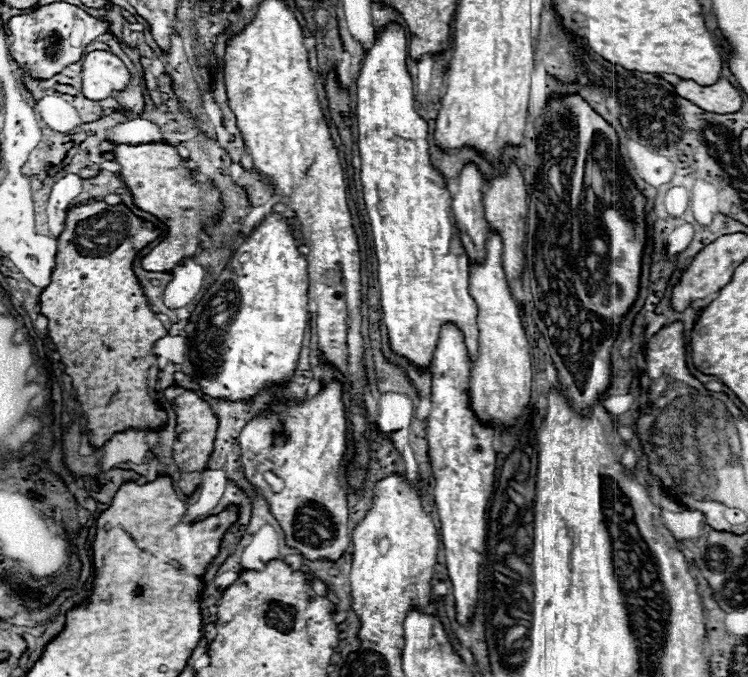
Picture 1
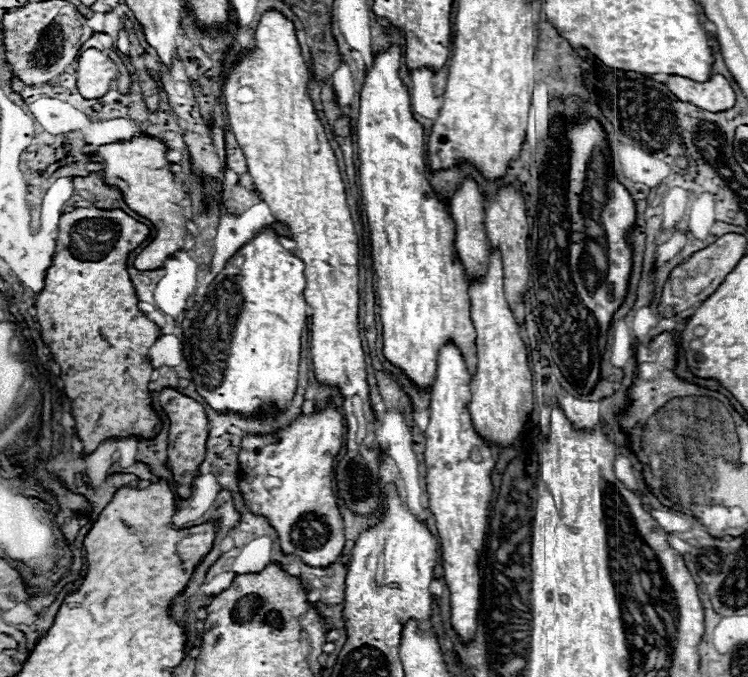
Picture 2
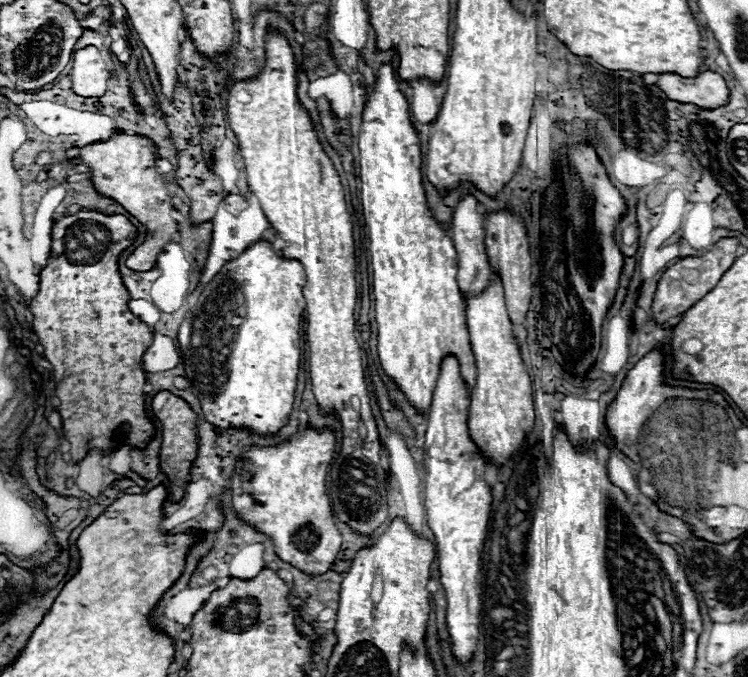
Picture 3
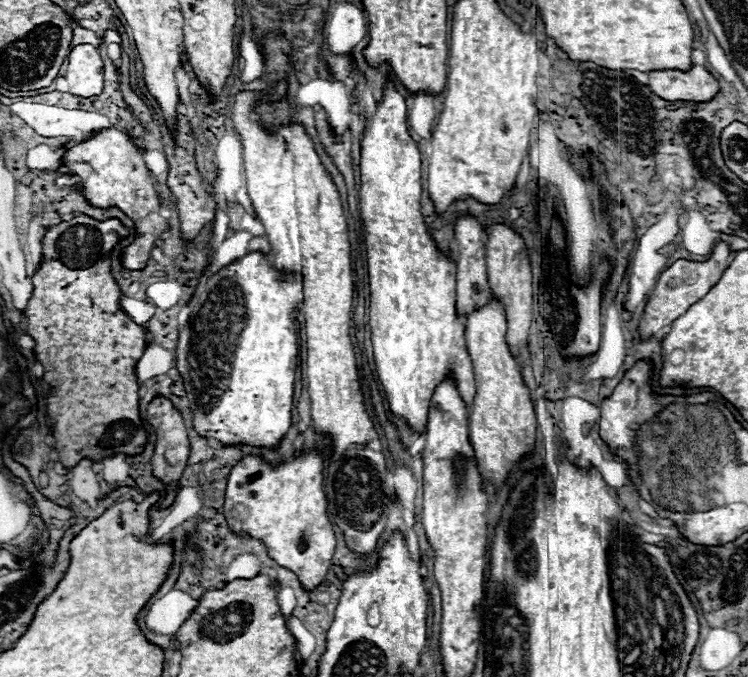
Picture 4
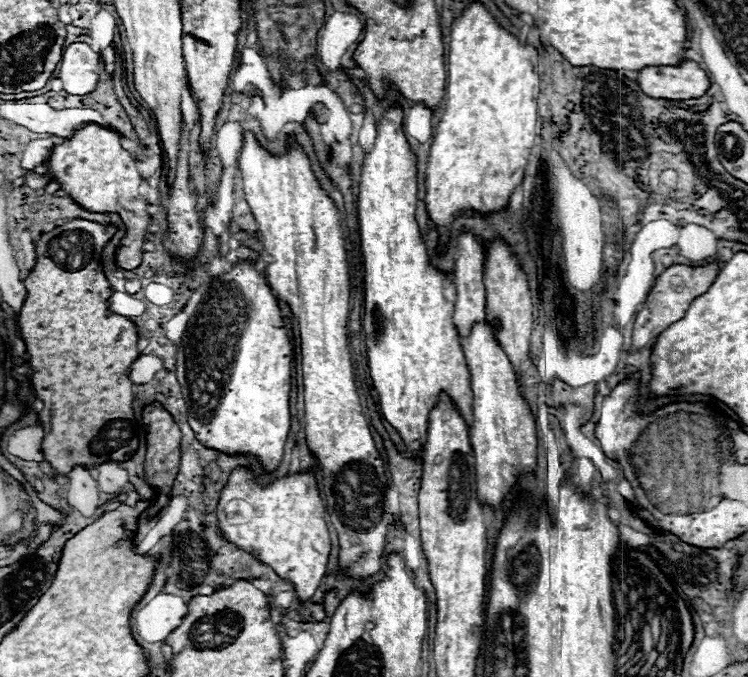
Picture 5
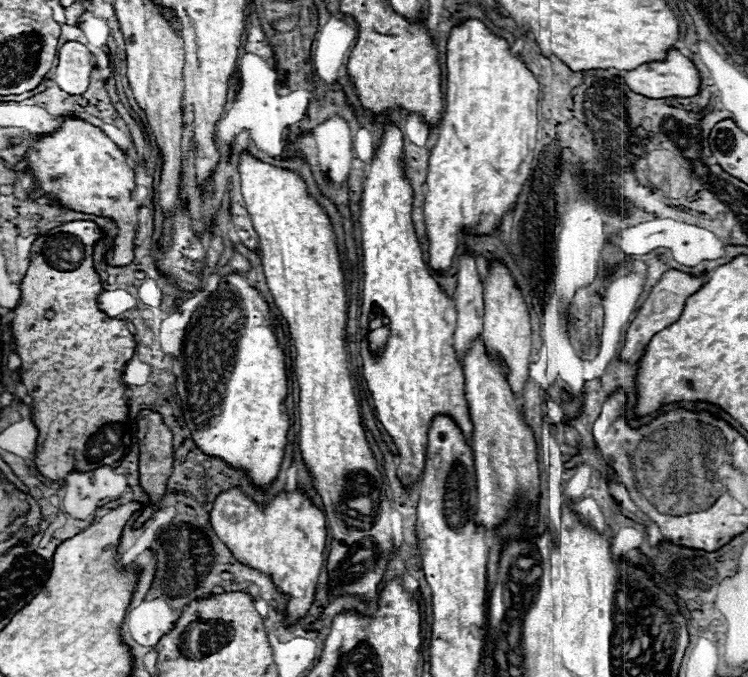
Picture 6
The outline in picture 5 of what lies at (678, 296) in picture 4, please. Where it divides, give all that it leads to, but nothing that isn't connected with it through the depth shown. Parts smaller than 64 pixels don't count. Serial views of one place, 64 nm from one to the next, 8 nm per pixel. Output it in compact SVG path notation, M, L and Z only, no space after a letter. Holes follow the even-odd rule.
M674 264L670 268L666 268L658 278L656 278L656 284L652 286L646 302L642 304L636 320L634 320L634 328L632 328L632 346L630 346L630 354L640 350L640 348L646 348L654 342L654 338L666 330L670 324L678 322L684 312L688 310L690 302L704 294L708 290L708 286L714 282L714 278L718 276L718 264L708 264L708 266L700 266L700 268L692 268L692 266L680 266L680 264Z

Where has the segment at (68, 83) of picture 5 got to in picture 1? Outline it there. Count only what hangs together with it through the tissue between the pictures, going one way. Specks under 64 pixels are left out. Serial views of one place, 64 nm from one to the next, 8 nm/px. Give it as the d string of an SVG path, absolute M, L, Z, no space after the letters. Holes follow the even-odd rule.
M92 50L82 58L82 94L88 100L108 98L112 92L122 90L130 72L120 62L118 56L106 50Z

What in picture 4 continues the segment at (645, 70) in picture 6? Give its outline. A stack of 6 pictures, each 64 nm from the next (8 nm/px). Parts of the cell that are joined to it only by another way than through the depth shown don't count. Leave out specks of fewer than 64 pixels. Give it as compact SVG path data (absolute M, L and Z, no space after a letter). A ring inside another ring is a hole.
M692 64L690 70L650 70L648 84L652 94L674 100L692 100L706 102L718 92L716 78L698 64Z

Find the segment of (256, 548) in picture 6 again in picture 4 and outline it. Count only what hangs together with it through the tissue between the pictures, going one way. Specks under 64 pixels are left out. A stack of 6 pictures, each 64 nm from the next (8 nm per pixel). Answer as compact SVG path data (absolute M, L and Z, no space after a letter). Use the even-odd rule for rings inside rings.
M322 450L294 456L286 464L270 464L260 456L246 456L238 462L224 494L224 518L234 534L246 532L268 548L268 556L282 568L292 570L302 588L312 592L330 568L336 536L326 516L326 496L322 490Z

